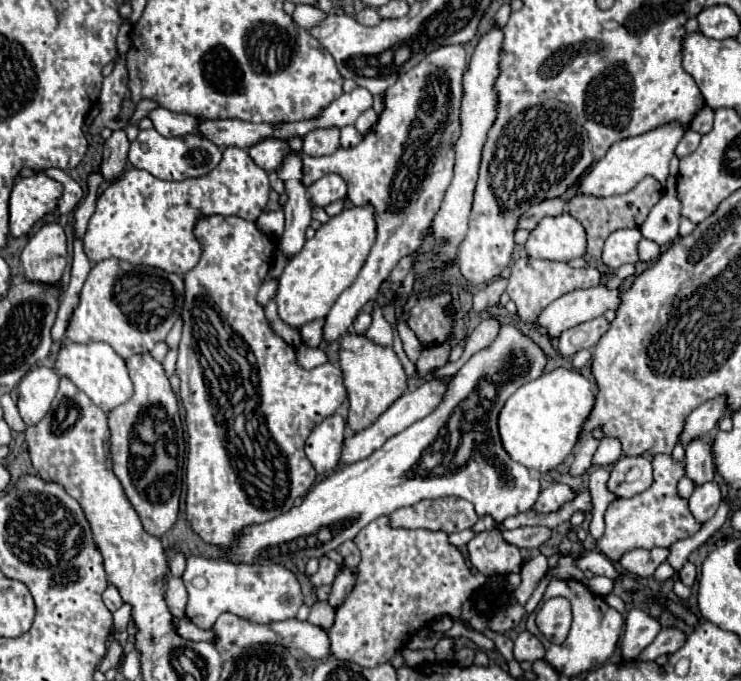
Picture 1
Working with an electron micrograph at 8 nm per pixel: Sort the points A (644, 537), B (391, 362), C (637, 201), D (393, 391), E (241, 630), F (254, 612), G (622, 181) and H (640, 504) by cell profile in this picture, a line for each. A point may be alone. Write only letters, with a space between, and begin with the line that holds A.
A H
B D
C
E
F
G

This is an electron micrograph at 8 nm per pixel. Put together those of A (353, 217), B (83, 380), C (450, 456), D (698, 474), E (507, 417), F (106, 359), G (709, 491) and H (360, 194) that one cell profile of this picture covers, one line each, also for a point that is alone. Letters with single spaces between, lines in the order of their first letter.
A
B F
C
D
E
G
H

